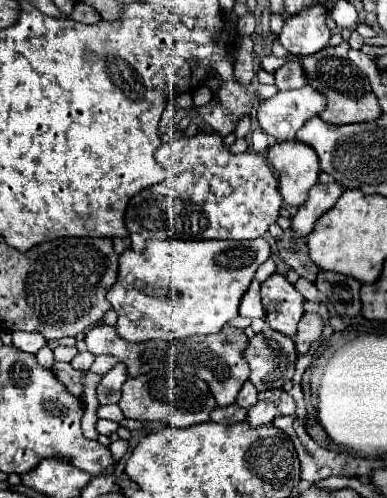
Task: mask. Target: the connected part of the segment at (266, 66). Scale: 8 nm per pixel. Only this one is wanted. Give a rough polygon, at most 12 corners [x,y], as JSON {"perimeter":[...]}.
{"perimeter":[[273,54],[261,58],[261,68],[275,72],[289,60],[297,60],[297,56],[277,58]]}

